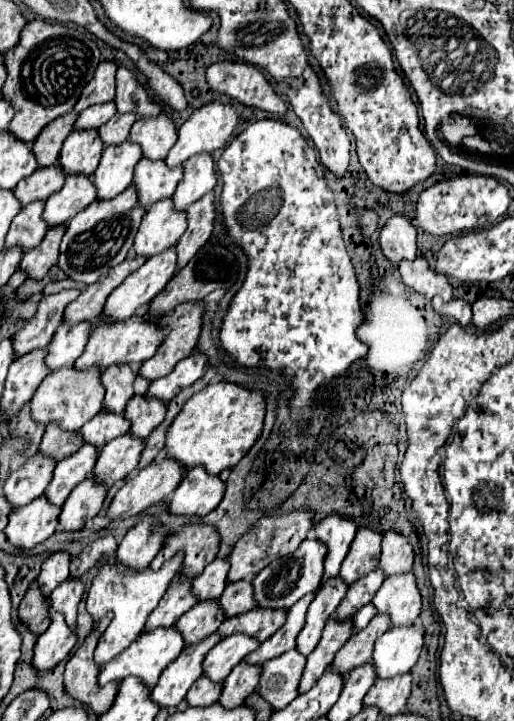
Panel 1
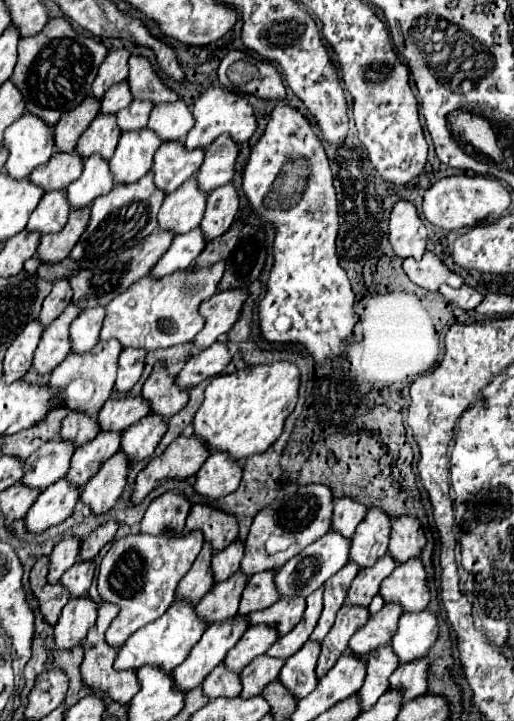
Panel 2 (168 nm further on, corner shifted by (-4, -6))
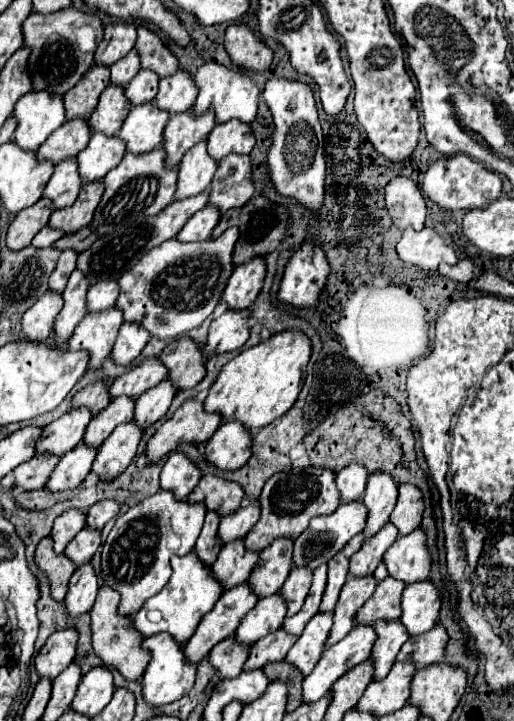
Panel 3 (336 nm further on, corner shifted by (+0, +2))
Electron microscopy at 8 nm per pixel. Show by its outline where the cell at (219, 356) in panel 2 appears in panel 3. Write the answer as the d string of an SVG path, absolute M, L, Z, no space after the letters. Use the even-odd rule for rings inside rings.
M250 308L246 310L228 310L218 316L208 332L208 340L204 342L204 352L208 356L236 350L246 344L250 338Z

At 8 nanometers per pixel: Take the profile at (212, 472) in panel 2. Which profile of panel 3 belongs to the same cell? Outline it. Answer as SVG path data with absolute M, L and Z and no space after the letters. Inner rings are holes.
M226 420L206 444L206 458L222 470L242 468L252 456L252 436L238 420Z

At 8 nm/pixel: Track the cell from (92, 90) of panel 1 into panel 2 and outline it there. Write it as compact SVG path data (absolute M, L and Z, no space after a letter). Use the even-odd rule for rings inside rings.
M116 50L116 52L110 52L106 56L106 60L100 66L98 76L92 84L92 96L94 98L100 100L108 88L126 80L126 76L128 76L128 58L130 58L128 50Z

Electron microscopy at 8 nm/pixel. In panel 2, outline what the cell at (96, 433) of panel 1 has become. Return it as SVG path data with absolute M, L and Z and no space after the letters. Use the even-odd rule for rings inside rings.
M110 398L98 412L98 424L102 432L124 432L146 414L150 406L142 398Z

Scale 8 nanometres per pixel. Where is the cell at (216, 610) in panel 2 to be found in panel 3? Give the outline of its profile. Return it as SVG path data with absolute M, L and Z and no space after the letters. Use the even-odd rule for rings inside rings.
M232 540L220 550L216 562L212 564L212 572L216 574L218 582L228 590L240 582L246 582L256 562L258 552L246 550L244 540Z

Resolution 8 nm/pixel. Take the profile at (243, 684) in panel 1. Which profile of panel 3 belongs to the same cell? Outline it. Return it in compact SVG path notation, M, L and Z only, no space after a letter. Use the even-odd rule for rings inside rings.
M282 628L266 634L264 638L260 638L258 642L252 644L252 650L250 650L250 656L244 664L244 670L256 670L268 662L284 660L296 640L298 640L298 636L288 634Z

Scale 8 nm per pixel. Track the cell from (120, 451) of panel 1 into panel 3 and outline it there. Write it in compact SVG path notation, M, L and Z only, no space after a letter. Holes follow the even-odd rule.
M164 378L162 382L158 382L156 386L148 388L138 400L136 400L136 412L134 412L134 420L136 424L142 424L142 428L154 424L156 420L164 418L174 396L176 396L176 386Z

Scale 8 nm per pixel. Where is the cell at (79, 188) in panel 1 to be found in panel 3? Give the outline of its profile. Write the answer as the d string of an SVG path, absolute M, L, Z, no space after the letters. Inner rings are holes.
M94 132L88 146L78 154L80 176L84 182L102 180L126 154L126 142L118 136Z

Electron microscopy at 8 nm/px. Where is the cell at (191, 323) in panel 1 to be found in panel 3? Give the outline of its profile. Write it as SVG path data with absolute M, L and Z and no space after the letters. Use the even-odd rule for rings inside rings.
M254 256L250 258L246 264L240 264L234 268L228 286L224 290L222 300L236 310L248 308L254 304L256 296L262 290L264 284L264 276L266 276L266 262L262 256Z

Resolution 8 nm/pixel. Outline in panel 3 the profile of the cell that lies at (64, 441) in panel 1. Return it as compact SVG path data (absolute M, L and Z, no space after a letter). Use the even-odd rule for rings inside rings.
M92 382L86 388L78 390L72 398L72 406L86 406L92 410L92 414L98 414L106 404L110 404L110 394L108 394L108 382Z

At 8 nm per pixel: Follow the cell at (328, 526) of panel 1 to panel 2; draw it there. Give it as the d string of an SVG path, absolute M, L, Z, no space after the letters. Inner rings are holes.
M340 498L334 502L334 514L332 514L332 524L330 530L342 534L344 538L352 540L356 526L364 520L368 508L350 500L350 498Z

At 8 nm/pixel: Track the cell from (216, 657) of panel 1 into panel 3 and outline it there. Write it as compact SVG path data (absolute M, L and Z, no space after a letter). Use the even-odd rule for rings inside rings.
M280 592L258 600L258 604L240 620L236 638L244 644L254 644L264 634L278 630L286 616L286 602Z

